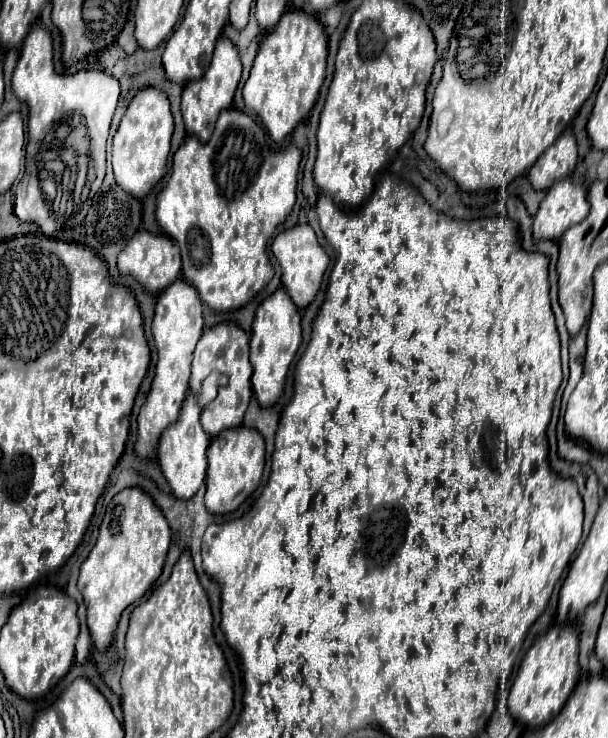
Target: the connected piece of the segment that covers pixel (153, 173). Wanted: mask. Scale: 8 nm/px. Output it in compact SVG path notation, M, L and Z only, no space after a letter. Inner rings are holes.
M158 88L140 90L132 98L132 104L126 108L126 114L122 116L122 122L114 134L112 166L114 166L116 184L124 188L128 194L136 196L138 200L146 198L148 192L168 172L172 132L174 132L174 116L172 116L166 94L160 92Z

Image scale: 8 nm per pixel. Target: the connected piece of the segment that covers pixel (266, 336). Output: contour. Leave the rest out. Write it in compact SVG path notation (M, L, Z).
M278 288L272 296L268 296L256 310L256 318L252 324L252 338L250 338L250 362L254 366L252 374L252 388L258 404L262 408L270 408L282 394L286 384L286 374L290 364L298 352L302 342L302 328L300 328L300 312L290 300L284 288Z

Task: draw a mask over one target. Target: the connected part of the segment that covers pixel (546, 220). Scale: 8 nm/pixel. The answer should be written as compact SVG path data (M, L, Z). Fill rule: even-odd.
M568 176L556 182L540 202L538 214L534 216L532 238L558 242L560 236L588 216L590 204L586 200L586 186L578 184L576 176Z

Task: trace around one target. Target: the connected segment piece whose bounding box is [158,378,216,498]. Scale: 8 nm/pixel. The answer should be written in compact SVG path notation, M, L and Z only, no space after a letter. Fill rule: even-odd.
M204 380L202 384L202 392L196 394L188 394L184 406L182 406L182 414L178 418L178 422L174 426L168 426L162 434L160 440L160 450L158 450L158 462L160 468L170 484L170 490L176 498L192 498L198 488L204 484L206 478L206 450L210 444L210 436L202 430L200 424L200 410L216 398L216 380Z

